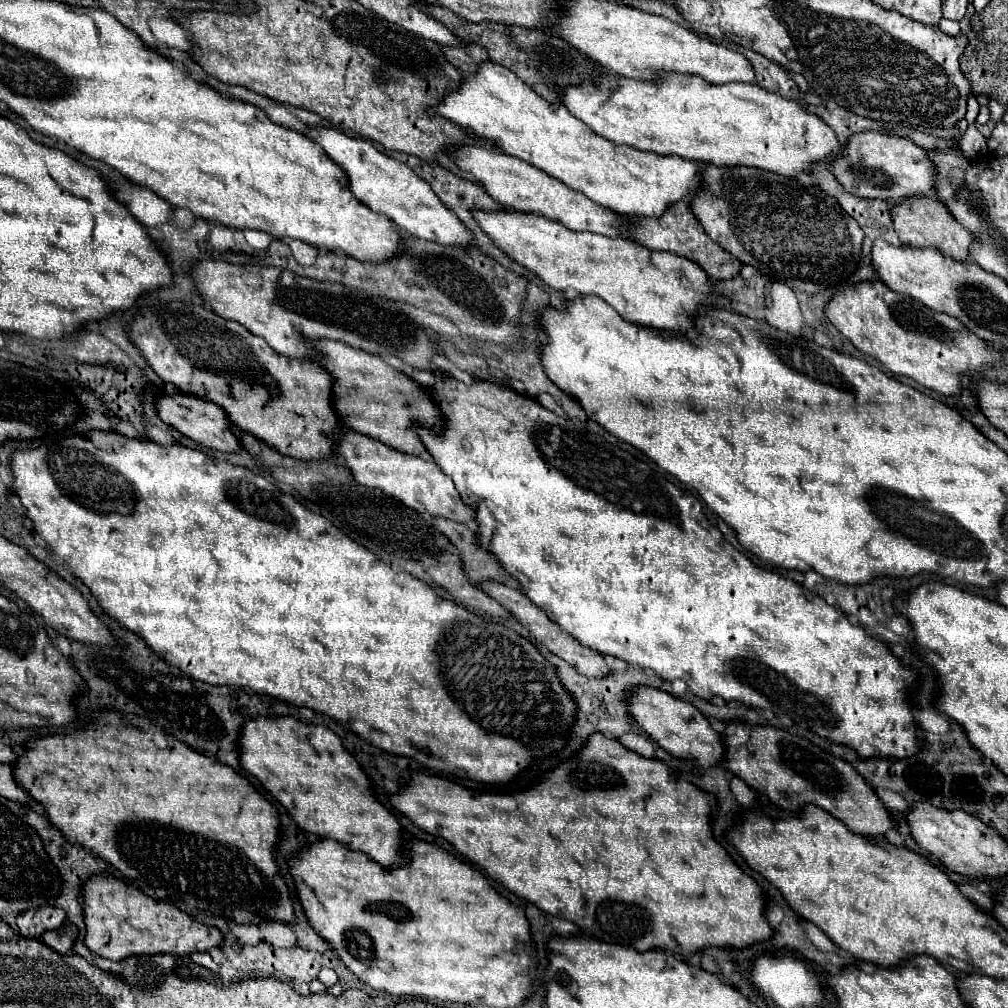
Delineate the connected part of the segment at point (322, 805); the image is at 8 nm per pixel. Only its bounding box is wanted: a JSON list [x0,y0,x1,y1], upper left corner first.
[237,716,403,866]

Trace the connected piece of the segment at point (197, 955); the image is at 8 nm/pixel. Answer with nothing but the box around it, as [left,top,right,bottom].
[190,952,217,972]

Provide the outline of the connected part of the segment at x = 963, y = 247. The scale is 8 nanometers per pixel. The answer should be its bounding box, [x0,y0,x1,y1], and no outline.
[891,196,973,260]

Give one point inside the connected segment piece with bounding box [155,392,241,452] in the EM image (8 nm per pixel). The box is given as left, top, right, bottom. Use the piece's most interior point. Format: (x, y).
(202, 421)

